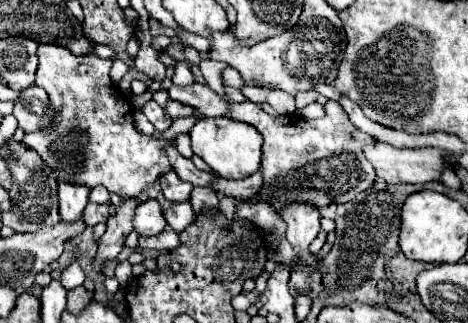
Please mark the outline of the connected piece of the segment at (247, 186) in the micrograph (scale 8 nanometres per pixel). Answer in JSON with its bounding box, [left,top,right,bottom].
[212,170,262,198]

